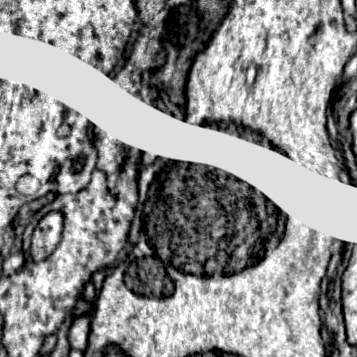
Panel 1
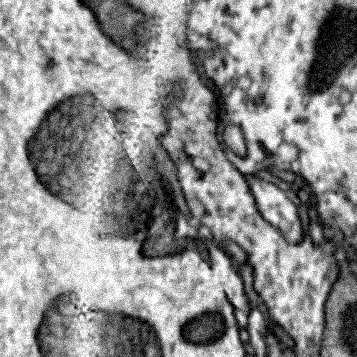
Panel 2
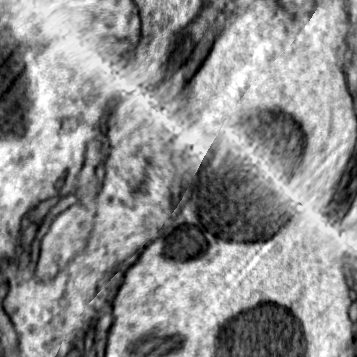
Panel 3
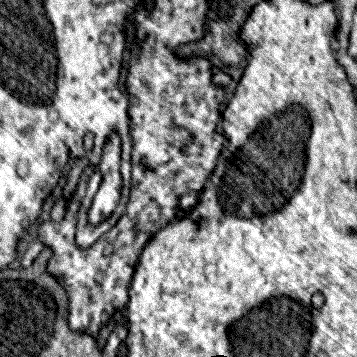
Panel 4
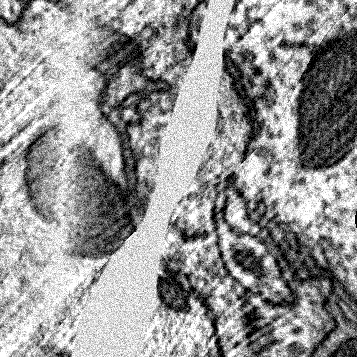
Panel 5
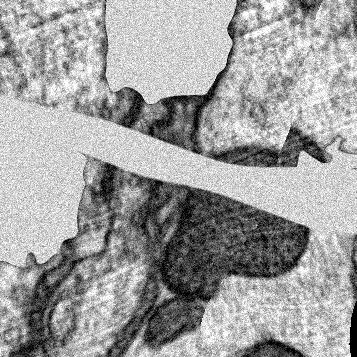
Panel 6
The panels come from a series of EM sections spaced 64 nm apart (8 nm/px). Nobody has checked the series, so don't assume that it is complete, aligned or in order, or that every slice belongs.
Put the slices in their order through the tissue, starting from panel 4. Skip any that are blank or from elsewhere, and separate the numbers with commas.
4, 5, 3, 2, 1, 6

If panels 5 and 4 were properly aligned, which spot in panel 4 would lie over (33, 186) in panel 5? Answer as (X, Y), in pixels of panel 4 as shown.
(308, 160)

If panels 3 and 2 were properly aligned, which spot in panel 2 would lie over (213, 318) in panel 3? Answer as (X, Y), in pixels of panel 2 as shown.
(157, 316)

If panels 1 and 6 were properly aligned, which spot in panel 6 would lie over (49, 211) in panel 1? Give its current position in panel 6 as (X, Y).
(65, 287)

